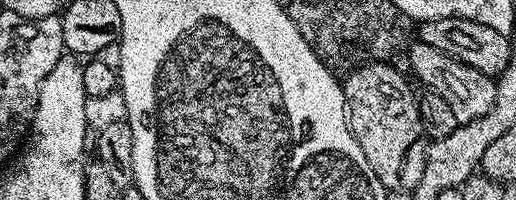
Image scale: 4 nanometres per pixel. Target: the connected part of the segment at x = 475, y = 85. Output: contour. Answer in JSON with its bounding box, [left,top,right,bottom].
[407,39,497,123]

